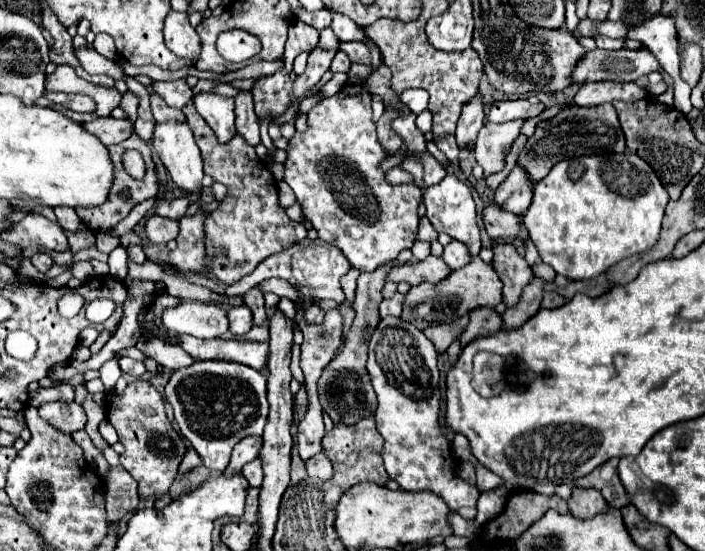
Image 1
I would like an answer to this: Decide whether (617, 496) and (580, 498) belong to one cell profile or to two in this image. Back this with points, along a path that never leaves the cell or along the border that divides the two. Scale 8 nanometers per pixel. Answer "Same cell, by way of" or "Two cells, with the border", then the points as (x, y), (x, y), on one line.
Two cells, with the border (575, 484), (583, 489), (597, 489), (605, 498), (605, 501), (607, 501), (608, 506)

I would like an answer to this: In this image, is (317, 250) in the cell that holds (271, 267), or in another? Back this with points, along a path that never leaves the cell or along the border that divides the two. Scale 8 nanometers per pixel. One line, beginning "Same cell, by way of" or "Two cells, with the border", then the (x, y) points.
Same cell, by way of (286, 254)

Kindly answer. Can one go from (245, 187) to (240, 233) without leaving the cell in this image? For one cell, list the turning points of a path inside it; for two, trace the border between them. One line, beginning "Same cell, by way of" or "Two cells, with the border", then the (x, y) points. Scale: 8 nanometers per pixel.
Same cell, by way of (239, 210)

